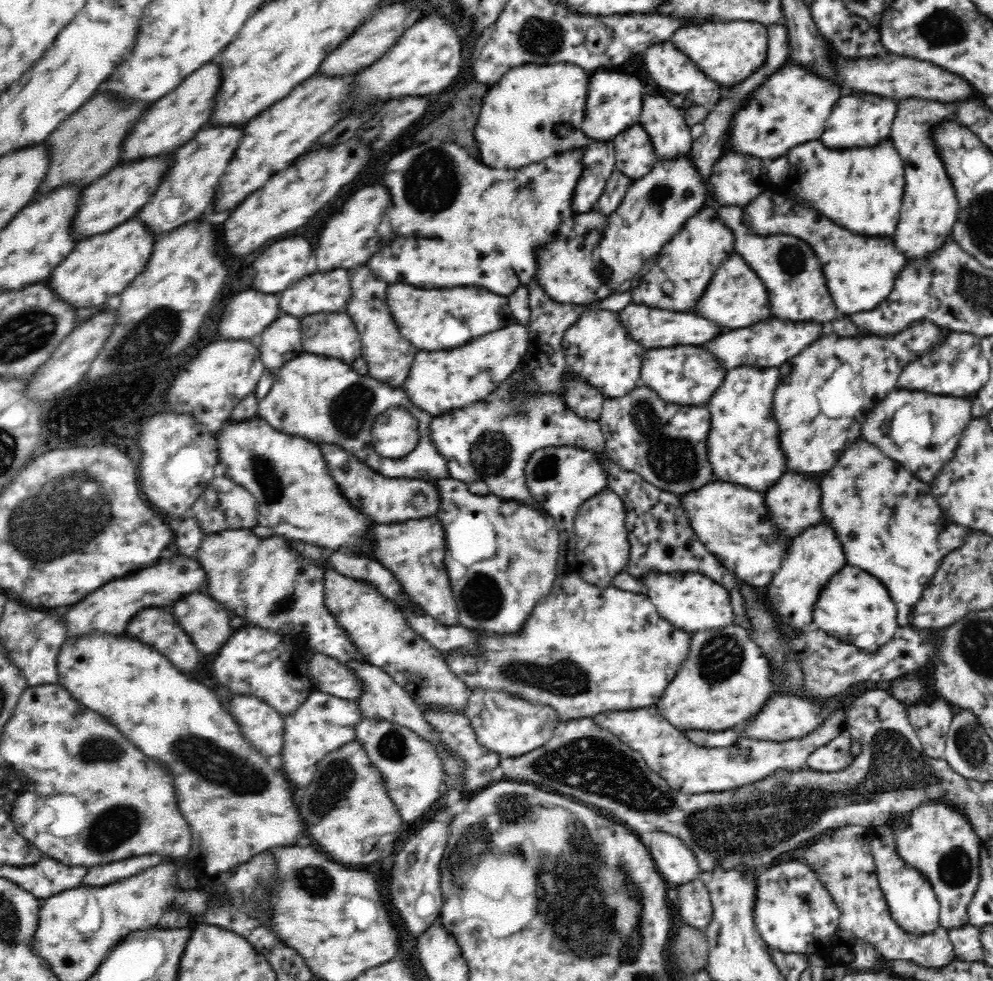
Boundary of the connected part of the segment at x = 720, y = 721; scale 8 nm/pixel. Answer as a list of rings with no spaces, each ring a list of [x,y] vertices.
[[[739,624],[724,629],[692,633],[688,662],[670,682],[664,696],[660,698],[656,707],[677,729],[717,730],[721,731],[743,725],[760,714],[768,700],[776,695],[774,681],[769,660],[764,656],[761,648],[750,639],[749,632]]]

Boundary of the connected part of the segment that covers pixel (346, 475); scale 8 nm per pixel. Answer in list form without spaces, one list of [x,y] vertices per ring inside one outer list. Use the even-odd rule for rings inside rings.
[[[314,442],[323,454],[324,460],[327,462],[330,474],[333,476],[338,486],[341,488],[343,495],[350,499],[352,504],[358,504],[357,508],[361,508],[368,514],[369,520],[376,520],[376,523],[390,524],[402,522],[402,520],[410,520],[410,518],[424,518],[434,516],[440,509],[441,499],[438,483],[436,480],[416,480],[416,478],[386,478],[382,474],[376,474],[374,469],[366,466],[366,463],[356,458],[352,451],[340,447],[338,443],[322,443]],[[414,494],[424,494],[426,498],[426,506],[416,509],[410,506],[412,496]]]

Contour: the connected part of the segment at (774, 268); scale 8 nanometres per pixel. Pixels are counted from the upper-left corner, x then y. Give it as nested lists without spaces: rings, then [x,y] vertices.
[[[730,205],[717,208],[724,226],[732,229],[736,242],[734,250],[758,273],[758,276],[768,287],[771,295],[770,314],[780,319],[797,321],[800,319],[828,322],[838,315],[838,310],[830,298],[826,275],[822,262],[816,258],[812,245],[806,239],[792,233],[756,233],[746,225],[746,215],[742,205]]]

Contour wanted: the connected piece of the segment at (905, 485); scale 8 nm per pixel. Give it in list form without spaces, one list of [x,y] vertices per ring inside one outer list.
[[[863,438],[856,439],[846,450],[844,450],[840,455],[840,458],[837,458],[836,464],[833,464],[827,471],[824,471],[820,479],[823,519],[830,522],[831,526],[835,528],[837,534],[839,534],[840,541],[842,541],[842,544],[844,545],[844,554],[846,554],[847,564],[856,566],[872,575],[876,575],[880,581],[886,584],[886,586],[888,586],[888,592],[892,595],[892,599],[894,599],[894,602],[896,603],[899,626],[901,628],[911,627],[912,612],[914,612],[916,604],[920,602],[924,590],[927,590],[928,586],[930,586],[930,582],[932,582],[934,574],[938,572],[940,566],[943,564],[944,558],[948,557],[948,554],[954,552],[954,550],[962,548],[974,531],[971,528],[961,526],[956,522],[948,521],[943,514],[943,511],[940,509],[939,503],[936,502],[935,496],[932,495],[929,483],[918,480],[898,461],[888,458],[877,446],[874,446]]]

